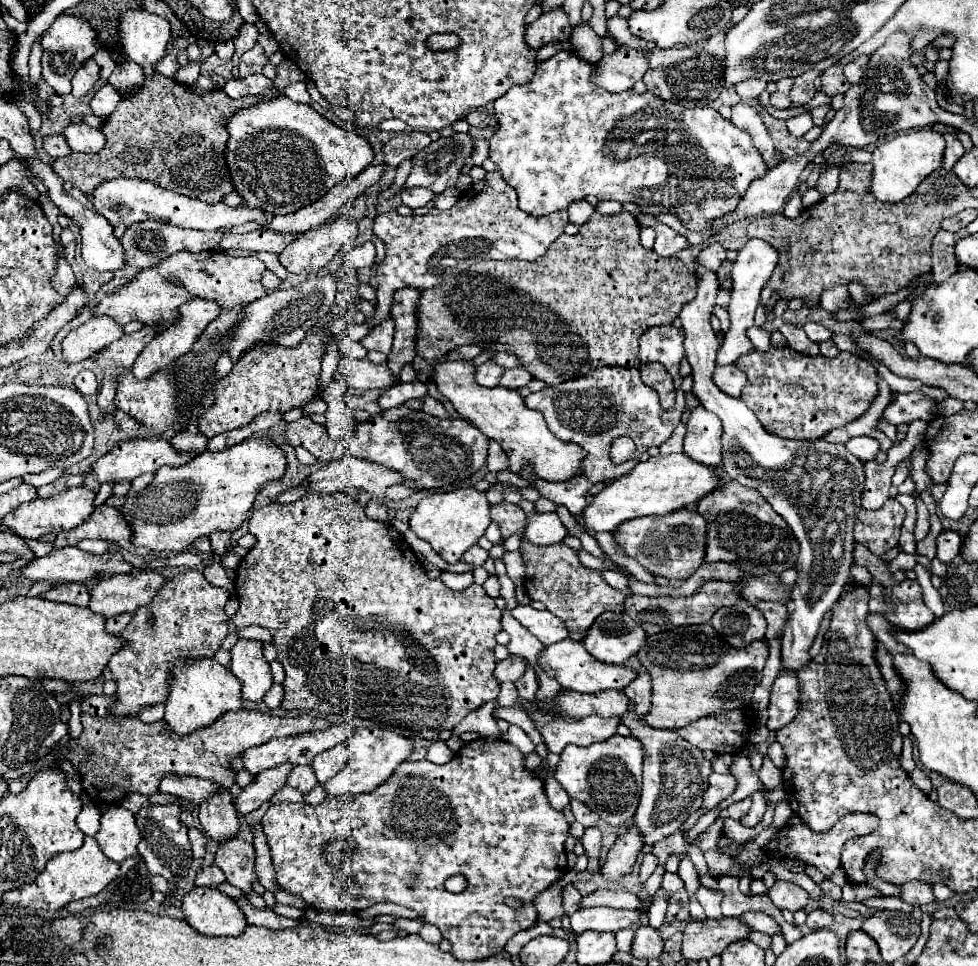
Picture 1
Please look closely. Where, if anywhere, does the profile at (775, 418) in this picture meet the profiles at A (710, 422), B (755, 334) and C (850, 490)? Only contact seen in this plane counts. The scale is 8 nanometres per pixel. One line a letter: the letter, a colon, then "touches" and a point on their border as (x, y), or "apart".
A: apart
B: touches (764, 351)
C: touches (769, 431)

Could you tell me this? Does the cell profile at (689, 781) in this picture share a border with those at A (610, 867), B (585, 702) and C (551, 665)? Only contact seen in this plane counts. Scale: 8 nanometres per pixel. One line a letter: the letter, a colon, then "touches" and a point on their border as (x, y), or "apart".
A: touches (639, 830)
B: touches (628, 704)
C: touches (632, 669)

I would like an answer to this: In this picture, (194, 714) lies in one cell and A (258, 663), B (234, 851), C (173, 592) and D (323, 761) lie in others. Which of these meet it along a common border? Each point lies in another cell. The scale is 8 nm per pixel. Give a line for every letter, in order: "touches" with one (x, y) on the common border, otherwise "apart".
A: touches (238, 681)
B: apart
C: touches (181, 663)
D: apart

